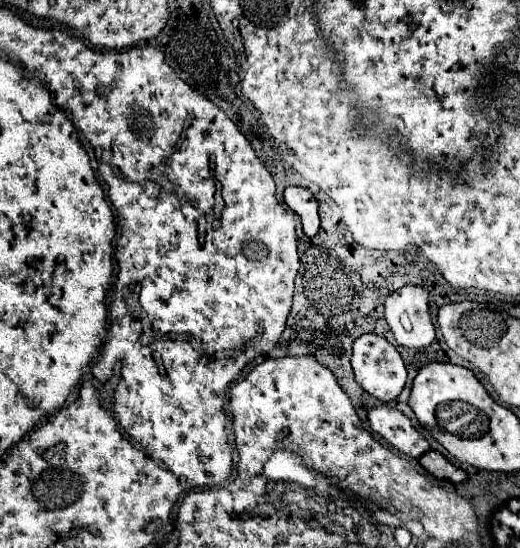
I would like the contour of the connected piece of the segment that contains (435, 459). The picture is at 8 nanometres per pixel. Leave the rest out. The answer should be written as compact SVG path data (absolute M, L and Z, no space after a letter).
M426 451L422 457L420 457L420 465L432 473L434 477L438 479L448 479L452 483L462 483L466 481L466 473L462 469L458 469L456 465L452 465L442 453L438 451Z

